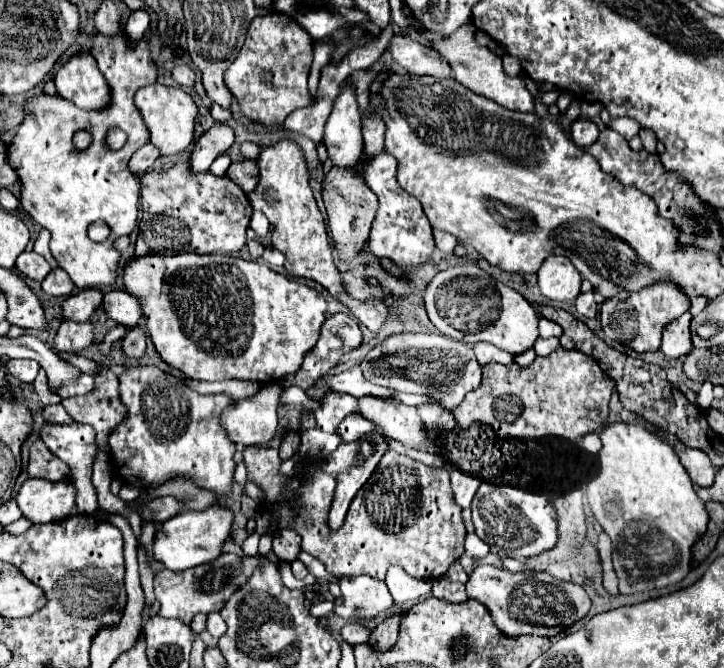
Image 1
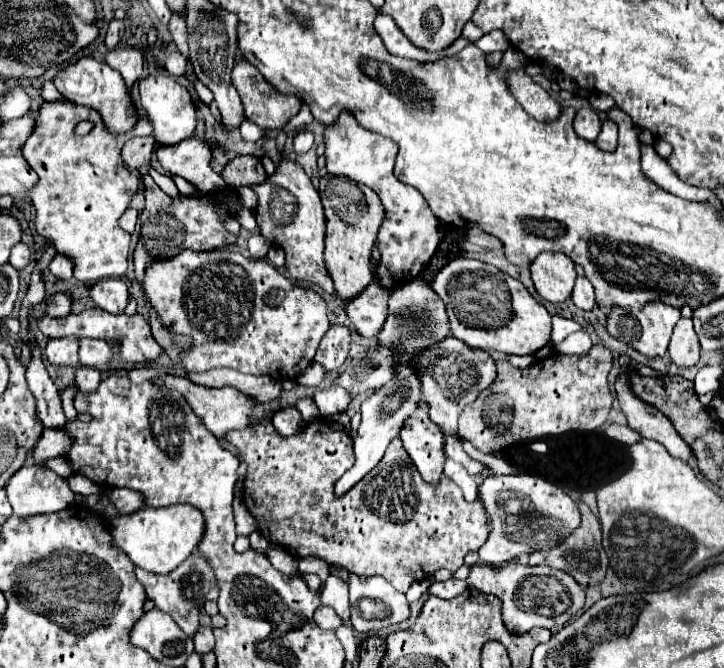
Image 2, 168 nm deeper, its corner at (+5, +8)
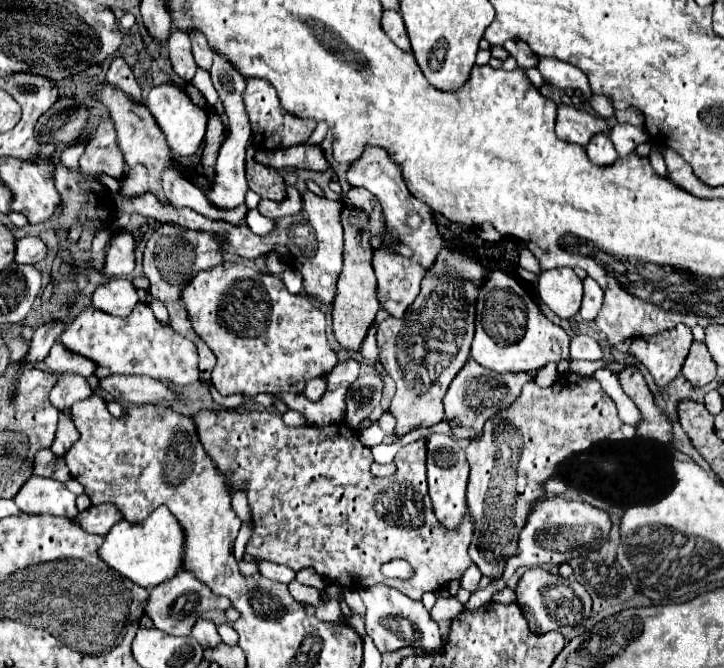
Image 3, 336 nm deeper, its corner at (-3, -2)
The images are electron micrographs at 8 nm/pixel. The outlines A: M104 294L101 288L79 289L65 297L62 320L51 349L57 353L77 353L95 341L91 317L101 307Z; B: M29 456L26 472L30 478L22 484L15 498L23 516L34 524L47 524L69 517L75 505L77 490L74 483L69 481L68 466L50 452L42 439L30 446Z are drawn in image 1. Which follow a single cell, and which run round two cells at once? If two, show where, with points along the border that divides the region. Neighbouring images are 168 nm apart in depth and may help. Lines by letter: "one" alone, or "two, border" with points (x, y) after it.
A: two, border (62, 320), (76, 321), (90, 321)
B: two, border (30, 477), (40, 477), (53, 481), (64, 478), (68, 479)

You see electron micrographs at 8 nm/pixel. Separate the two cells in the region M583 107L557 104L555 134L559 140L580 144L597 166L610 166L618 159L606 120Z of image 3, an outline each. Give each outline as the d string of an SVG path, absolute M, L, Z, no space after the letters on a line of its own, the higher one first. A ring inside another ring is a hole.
M557 104L554 130L559 140L584 147L597 132L610 131L606 120L589 109L587 112L582 109L581 106Z
M606 131L597 132L591 137L587 146L587 157L597 166L610 166L618 159L613 142L611 142L610 133Z

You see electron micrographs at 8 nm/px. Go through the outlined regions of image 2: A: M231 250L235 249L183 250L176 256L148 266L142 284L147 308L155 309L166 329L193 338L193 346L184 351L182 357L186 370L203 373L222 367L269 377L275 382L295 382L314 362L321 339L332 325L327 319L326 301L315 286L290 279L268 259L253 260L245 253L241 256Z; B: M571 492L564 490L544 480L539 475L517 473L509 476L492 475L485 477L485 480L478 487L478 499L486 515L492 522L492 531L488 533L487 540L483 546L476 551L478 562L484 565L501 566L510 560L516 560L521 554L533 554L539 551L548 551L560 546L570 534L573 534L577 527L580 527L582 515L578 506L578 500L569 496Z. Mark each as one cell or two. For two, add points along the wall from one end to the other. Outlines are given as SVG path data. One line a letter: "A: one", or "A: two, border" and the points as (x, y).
A: one
B: one

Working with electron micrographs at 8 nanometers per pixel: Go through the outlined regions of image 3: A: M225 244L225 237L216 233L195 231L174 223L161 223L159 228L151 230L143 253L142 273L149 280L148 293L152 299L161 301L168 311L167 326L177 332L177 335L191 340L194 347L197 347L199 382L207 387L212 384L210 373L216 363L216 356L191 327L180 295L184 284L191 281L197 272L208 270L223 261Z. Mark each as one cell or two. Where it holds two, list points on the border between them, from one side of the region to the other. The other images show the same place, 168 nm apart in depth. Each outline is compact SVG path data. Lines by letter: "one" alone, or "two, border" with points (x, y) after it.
A: one

